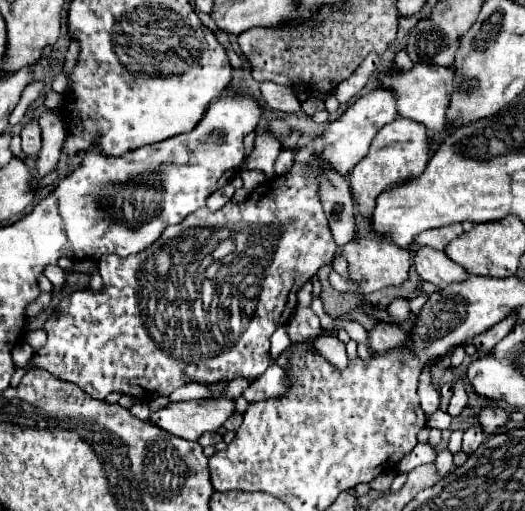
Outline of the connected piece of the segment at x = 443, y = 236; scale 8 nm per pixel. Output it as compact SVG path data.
M450 225L450 227L438 227L434 231L424 231L422 235L414 237L414 245L422 247L434 247L434 249L444 249L452 239L456 239L458 235L462 235L462 225Z

